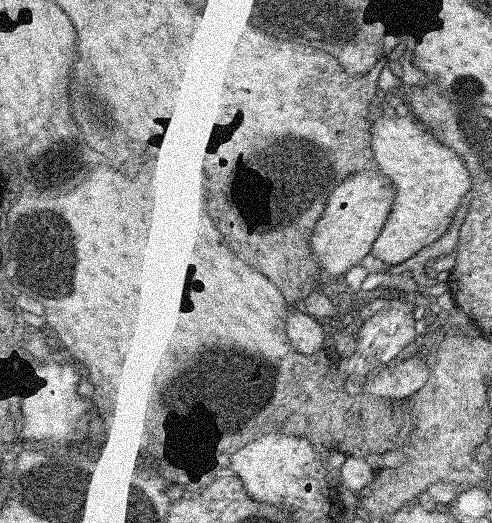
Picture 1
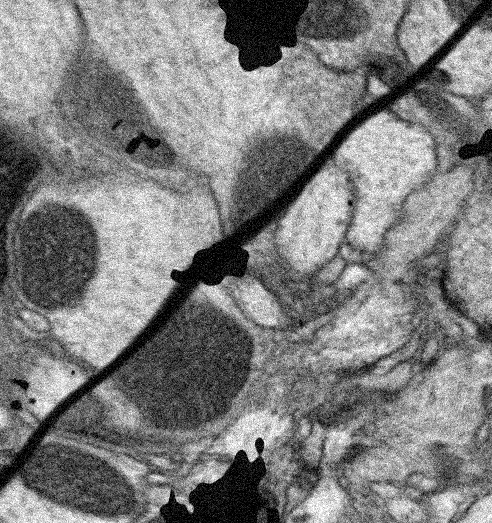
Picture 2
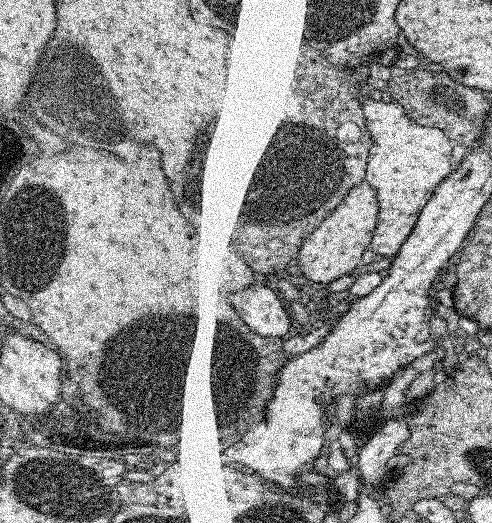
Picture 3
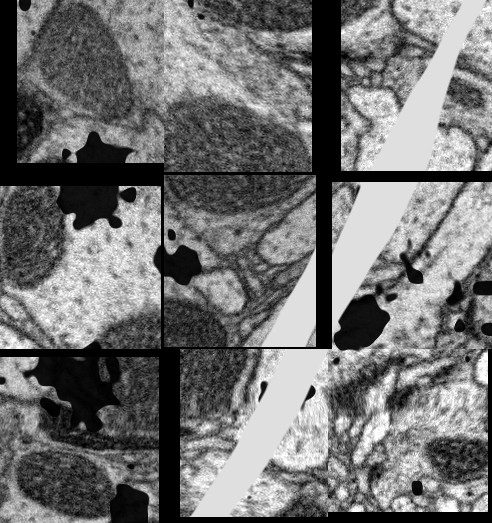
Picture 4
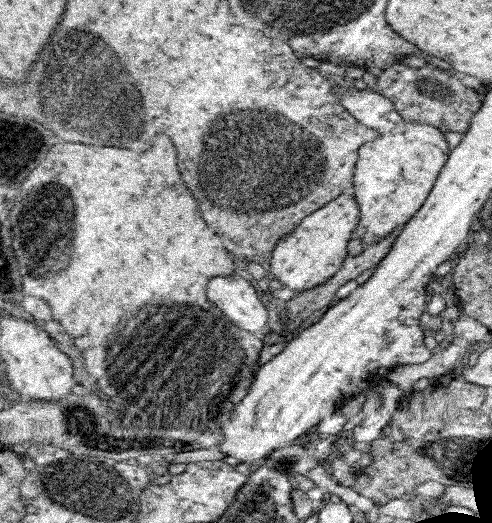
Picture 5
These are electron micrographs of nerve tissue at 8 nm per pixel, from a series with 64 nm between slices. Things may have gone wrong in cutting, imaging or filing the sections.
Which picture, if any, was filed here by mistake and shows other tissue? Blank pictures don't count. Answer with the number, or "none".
none

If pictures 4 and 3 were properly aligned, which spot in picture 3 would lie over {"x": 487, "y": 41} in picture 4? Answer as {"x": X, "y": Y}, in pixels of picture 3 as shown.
{"x": 469, "y": 43}

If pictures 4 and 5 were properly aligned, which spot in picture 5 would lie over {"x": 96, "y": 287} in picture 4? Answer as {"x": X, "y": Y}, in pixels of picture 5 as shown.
{"x": 110, "y": 285}

